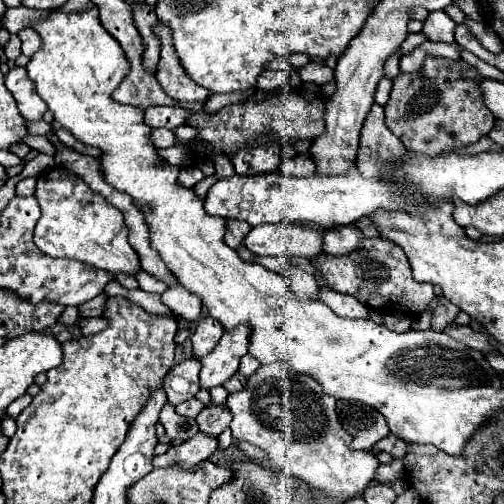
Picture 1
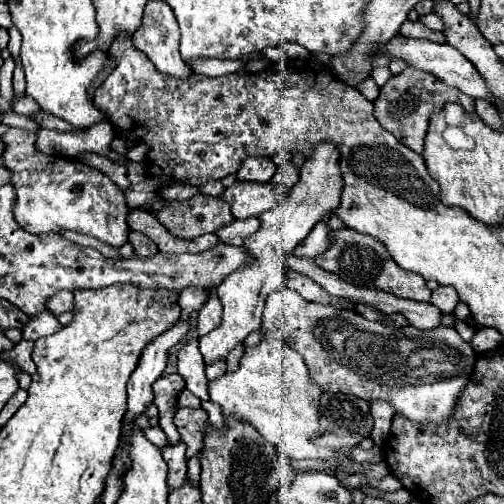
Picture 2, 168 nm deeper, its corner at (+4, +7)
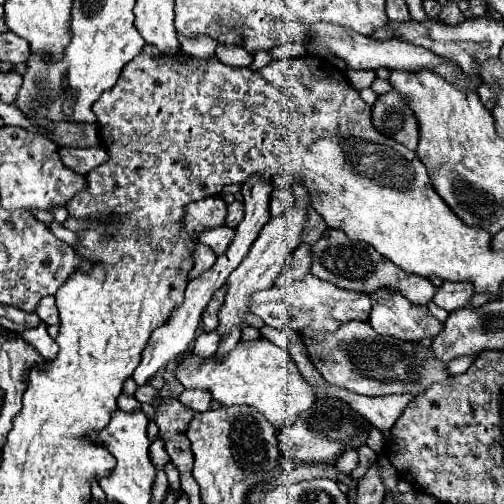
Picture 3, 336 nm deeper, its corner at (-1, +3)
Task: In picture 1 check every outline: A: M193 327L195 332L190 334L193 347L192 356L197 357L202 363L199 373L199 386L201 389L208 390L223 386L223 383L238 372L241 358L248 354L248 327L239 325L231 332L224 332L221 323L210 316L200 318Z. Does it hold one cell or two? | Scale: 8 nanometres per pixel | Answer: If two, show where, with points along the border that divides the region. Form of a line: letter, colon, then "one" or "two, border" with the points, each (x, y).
A: two, border (224, 332), (215, 346), (200, 359)

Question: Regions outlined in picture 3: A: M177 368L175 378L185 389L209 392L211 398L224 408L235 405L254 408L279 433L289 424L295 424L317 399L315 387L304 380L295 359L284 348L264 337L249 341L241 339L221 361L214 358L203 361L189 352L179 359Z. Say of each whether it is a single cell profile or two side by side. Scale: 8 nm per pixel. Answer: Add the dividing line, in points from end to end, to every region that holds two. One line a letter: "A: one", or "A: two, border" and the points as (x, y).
A: one

